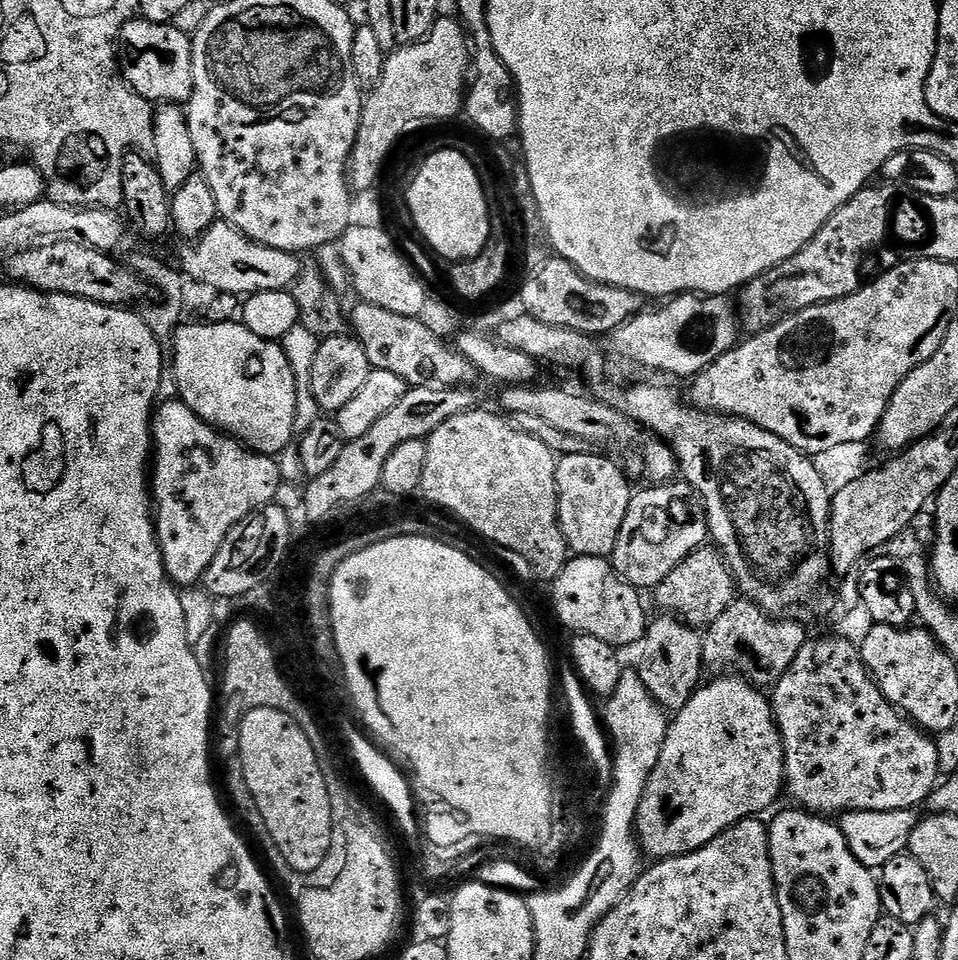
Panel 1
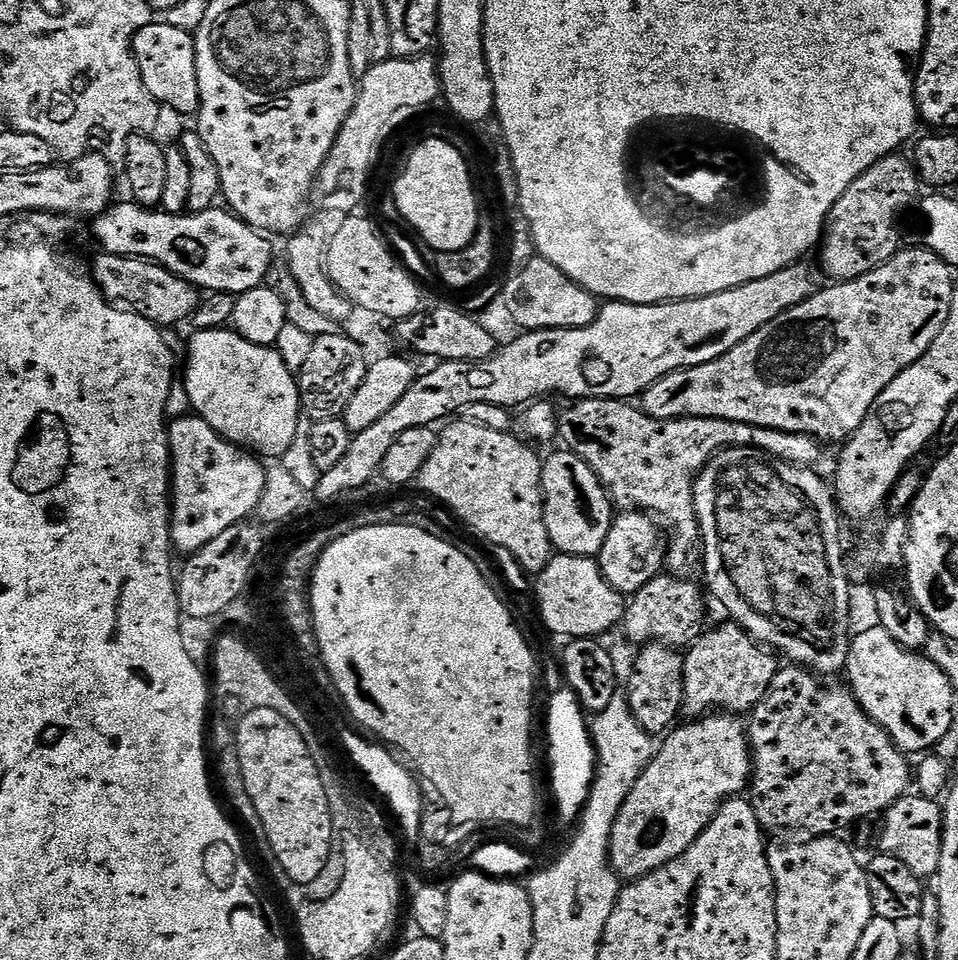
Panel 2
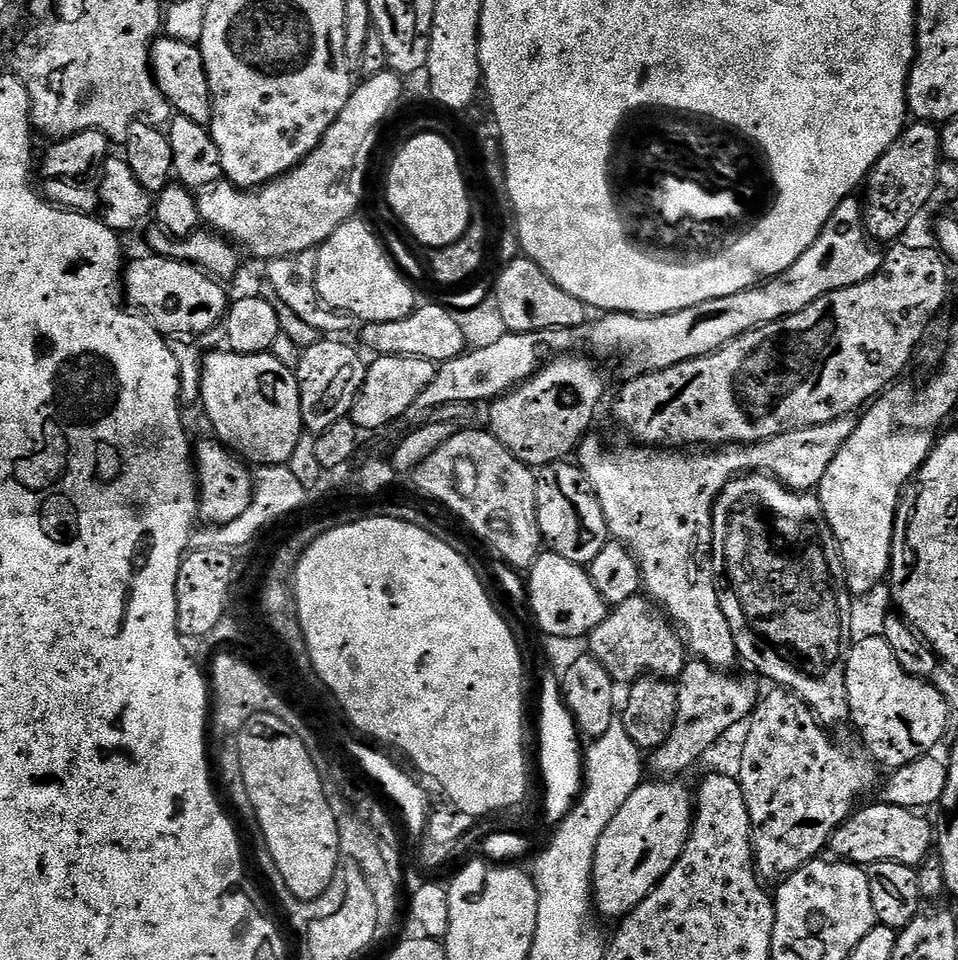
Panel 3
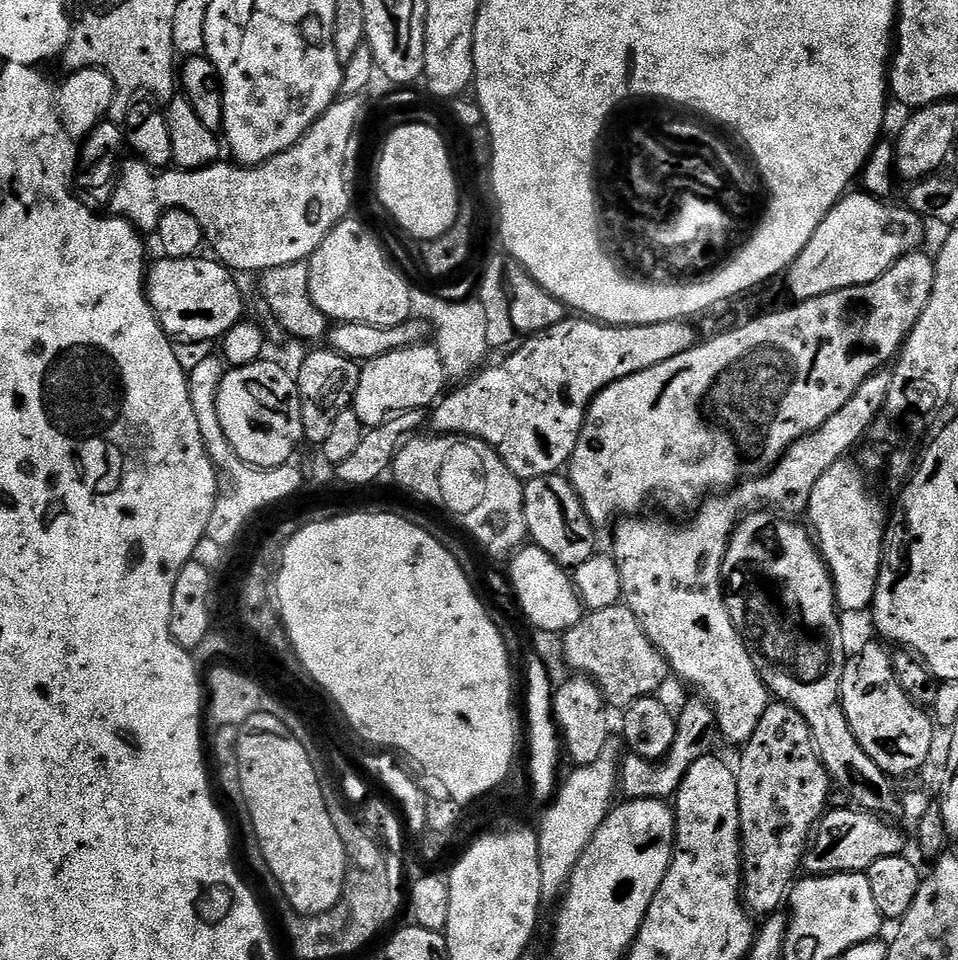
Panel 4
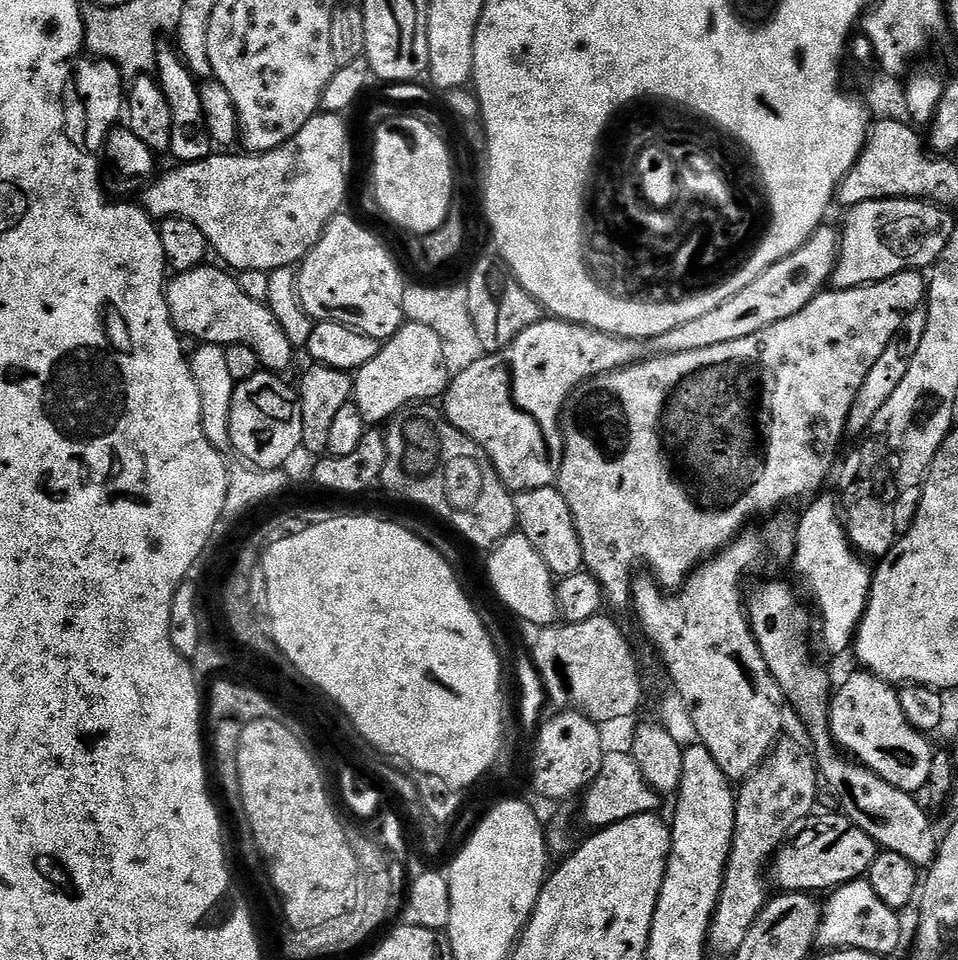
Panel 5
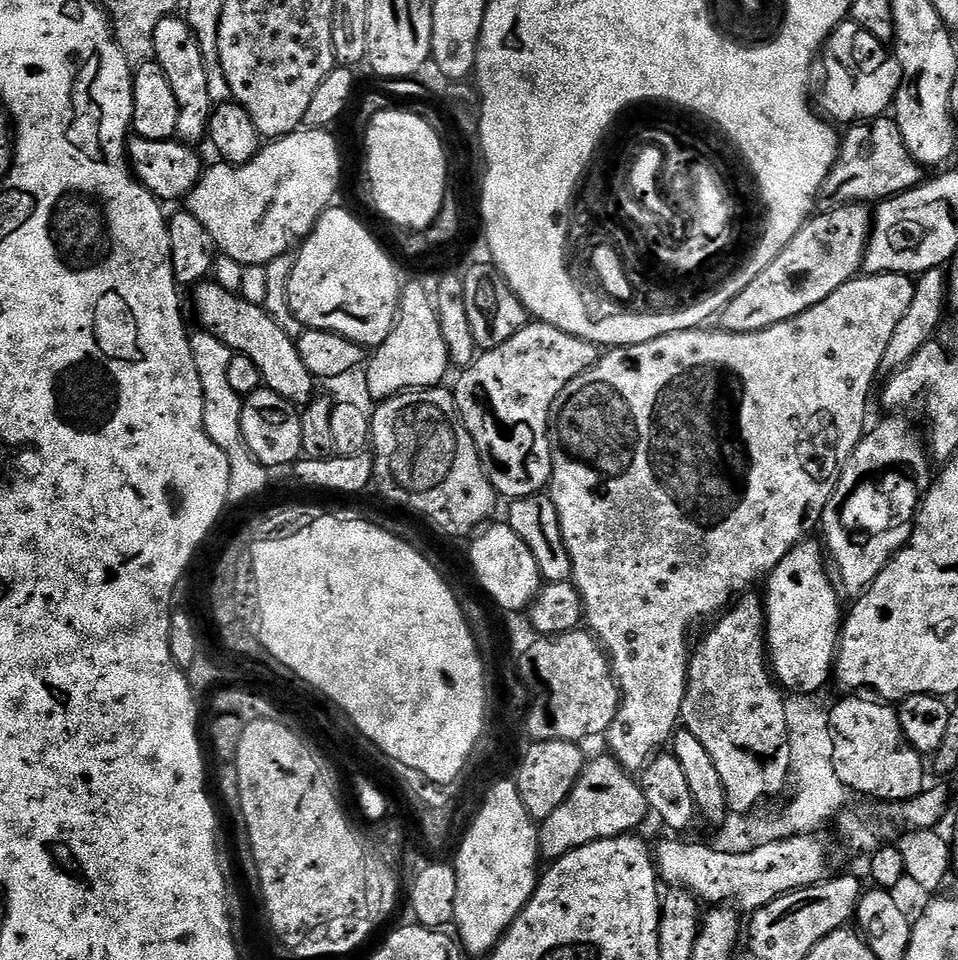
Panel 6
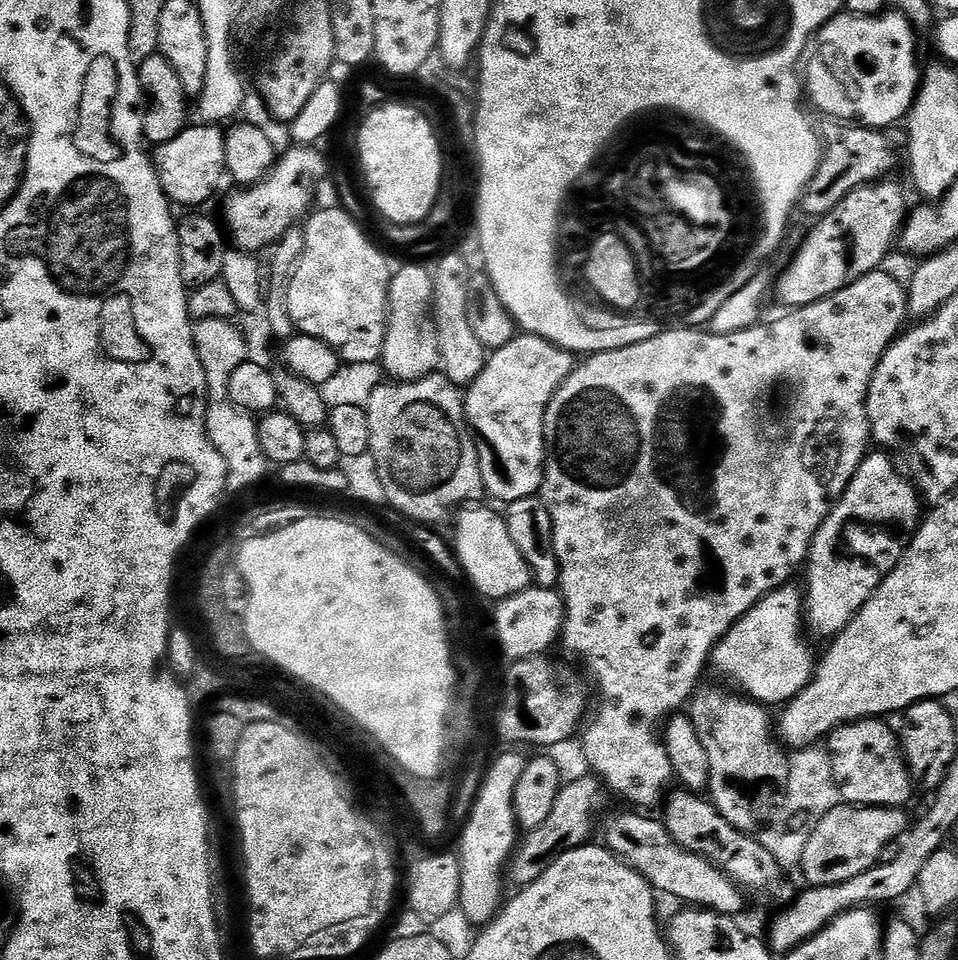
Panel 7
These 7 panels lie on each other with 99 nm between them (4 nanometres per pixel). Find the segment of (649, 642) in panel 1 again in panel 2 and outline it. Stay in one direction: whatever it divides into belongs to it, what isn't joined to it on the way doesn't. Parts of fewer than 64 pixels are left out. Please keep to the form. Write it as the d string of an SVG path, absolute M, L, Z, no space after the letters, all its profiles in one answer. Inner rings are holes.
M659 642L645 644L636 656L636 669L628 680L626 699L634 718L650 734L664 734L681 719L684 702L684 658L675 647Z

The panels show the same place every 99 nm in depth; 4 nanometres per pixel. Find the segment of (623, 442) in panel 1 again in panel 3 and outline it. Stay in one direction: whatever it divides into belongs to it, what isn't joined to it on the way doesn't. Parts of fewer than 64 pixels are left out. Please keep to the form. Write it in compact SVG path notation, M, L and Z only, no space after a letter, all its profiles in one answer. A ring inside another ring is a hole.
M855 415L843 416L842 418L834 418L830 422L822 422L818 426L806 426L805 428L795 428L789 432L783 432L777 436L771 436L769 440L763 440L757 444L745 444L743 446L728 446L723 450L704 450L701 456L691 456L688 450L669 450L664 446L632 446L636 448L607 448L598 437L594 434L588 434L580 441L578 445L578 467L584 473L584 479L592 493L598 498L598 502L602 506L602 514L606 518L606 526L608 527L608 535L613 541L619 542L632 553L636 559L636 565L640 568L640 578L642 588L645 593L662 609L665 616L672 621L673 625L678 629L687 651L691 653L697 660L704 660L707 664L711 664L717 670L731 669L732 663L737 663L738 653L736 643L734 642L734 634L730 630L730 622L726 622L726 614L722 614L720 603L718 602L718 580L714 575L714 552L712 556L712 547L714 541L712 539L712 507L716 505L716 497L719 496L722 489L728 485L729 480L733 479L737 474L743 473L745 470L755 470L763 472L769 476L776 477L781 484L792 488L796 492L812 492L819 489L822 482L822 474L826 474L826 466L830 466L830 462L834 462L834 454L838 454L838 450L842 450L842 446L846 442L846 438L850 438L850 434L854 434L856 429L857 417Z

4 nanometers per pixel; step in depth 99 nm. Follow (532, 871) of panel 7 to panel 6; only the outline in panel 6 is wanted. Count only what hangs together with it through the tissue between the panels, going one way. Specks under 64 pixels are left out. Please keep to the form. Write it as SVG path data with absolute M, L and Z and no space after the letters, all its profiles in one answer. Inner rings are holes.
M610 754L589 759L582 774L570 790L566 802L539 825L540 854L545 861L561 860L567 852L578 850L590 842L609 840L637 831L636 827L650 816L646 794L640 792L640 781L627 772Z

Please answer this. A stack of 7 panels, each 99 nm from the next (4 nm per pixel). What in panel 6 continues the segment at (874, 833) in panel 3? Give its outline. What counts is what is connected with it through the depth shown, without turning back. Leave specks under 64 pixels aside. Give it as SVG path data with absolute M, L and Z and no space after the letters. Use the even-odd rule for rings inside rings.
M819 835L788 837L785 840L769 842L758 849L744 854L722 854L715 851L711 843L683 844L683 839L668 838L654 844L654 859L659 879L665 885L675 886L685 892L691 892L697 901L708 906L728 906L735 902L741 909L745 908L748 914L757 912L762 906L774 902L776 896L785 896L799 888L809 888L820 884L829 875L828 872L828 844L819 840Z

